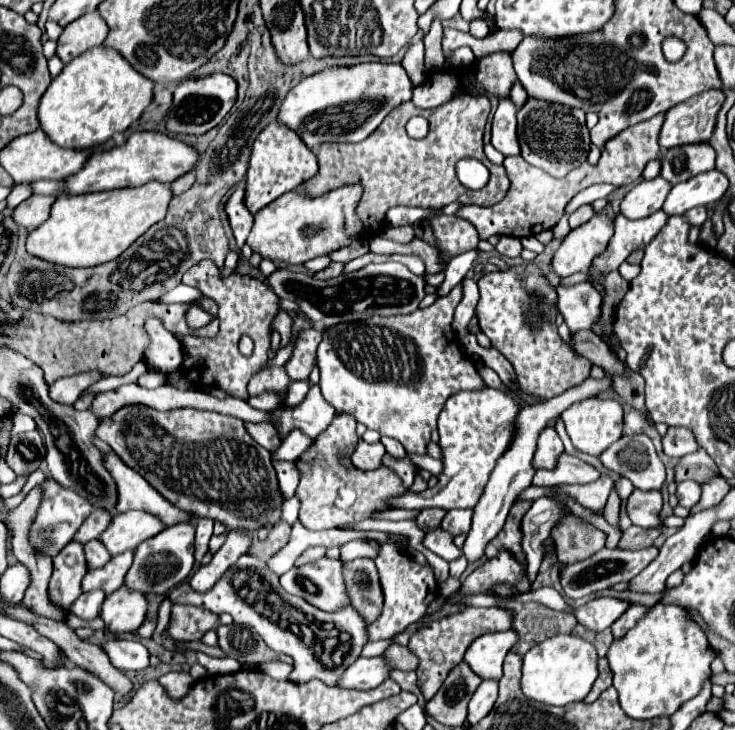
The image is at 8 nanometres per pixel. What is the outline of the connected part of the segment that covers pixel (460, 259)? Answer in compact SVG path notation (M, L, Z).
M469 250L469 252L463 252L463 254L455 256L455 258L451 260L451 264L447 266L447 270L445 270L445 280L443 280L443 284L437 286L435 294L441 296L441 298L447 296L447 294L451 292L451 288L465 278L465 274L467 274L467 270L473 266L475 258L477 258L477 250Z

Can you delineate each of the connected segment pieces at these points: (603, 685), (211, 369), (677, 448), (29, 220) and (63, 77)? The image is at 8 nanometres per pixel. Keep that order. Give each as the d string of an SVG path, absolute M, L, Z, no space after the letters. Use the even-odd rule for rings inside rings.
M599 658L599 678L595 680L595 686L591 688L591 692L587 694L585 702L591 704L599 698L599 694L603 690L607 690L611 686L611 670L609 670L609 664L607 664L607 658Z
M203 260L195 264L187 274L183 274L183 284L197 288L203 296L213 298L219 306L219 334L215 338L199 338L199 336L175 336L181 342L181 372L191 382L193 390L223 390L231 397L247 401L247 382L253 374L257 374L269 360L271 348L271 322L277 316L279 298L277 294L259 282L257 278L243 276L237 272L223 274L213 260ZM247 334L251 336L255 348L251 356L243 356L239 352L239 338Z
M669 428L663 436L663 452L671 458L681 458L699 450L699 444L689 428Z
M33 194L31 198L27 198L25 202L21 202L15 208L13 218L15 218L15 222L19 222L19 226L23 226L27 230L35 230L37 226L41 226L49 218L53 202L55 202L53 196Z
M95 46L65 64L39 104L39 122L45 134L63 148L95 148L115 132L125 132L153 100L153 82L139 74L117 50Z

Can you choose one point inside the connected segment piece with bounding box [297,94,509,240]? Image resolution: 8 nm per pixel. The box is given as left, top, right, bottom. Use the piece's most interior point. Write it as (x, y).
(395, 170)

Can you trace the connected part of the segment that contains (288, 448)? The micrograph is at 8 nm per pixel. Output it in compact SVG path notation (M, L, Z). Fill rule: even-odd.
M293 428L281 442L281 448L277 452L277 456L273 456L275 460L295 460L299 458L307 446L313 444L313 438L309 438L307 434L303 434L299 428Z

